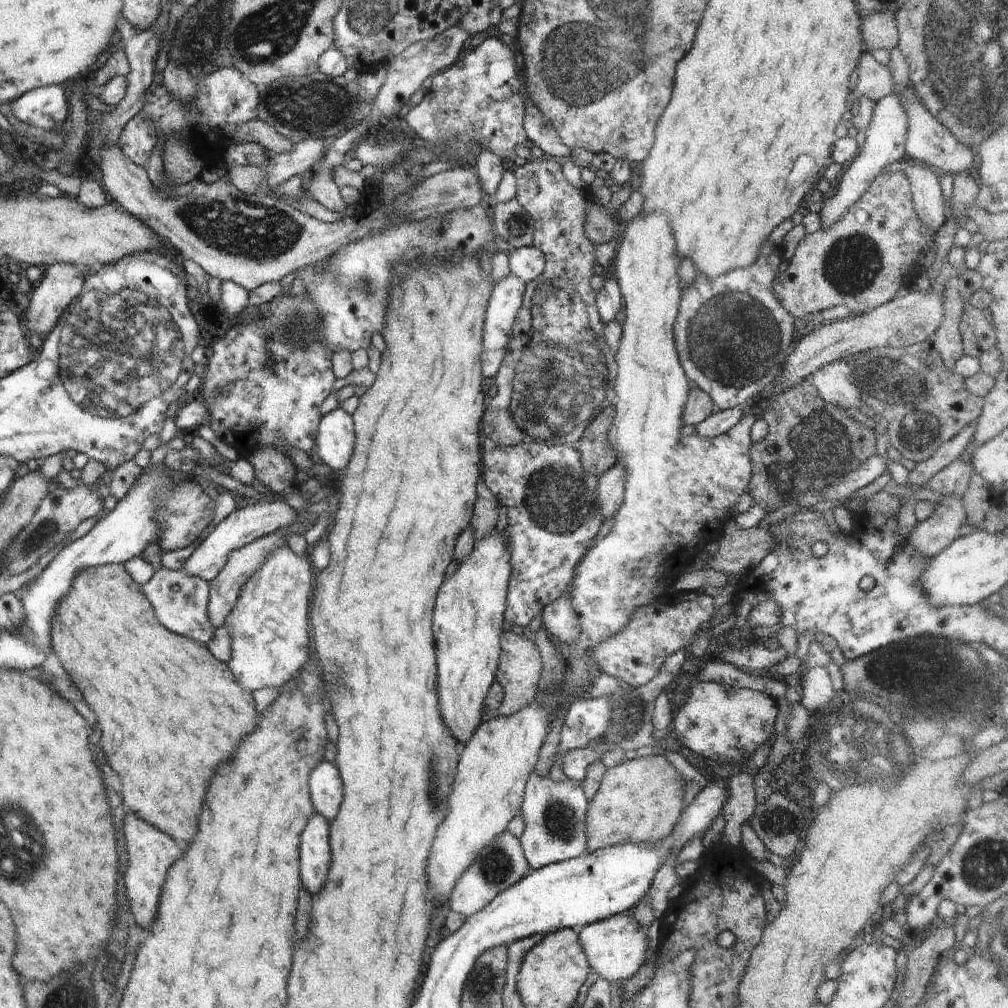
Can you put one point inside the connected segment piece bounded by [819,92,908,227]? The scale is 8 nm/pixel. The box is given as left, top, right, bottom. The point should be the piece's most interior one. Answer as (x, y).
(885, 141)

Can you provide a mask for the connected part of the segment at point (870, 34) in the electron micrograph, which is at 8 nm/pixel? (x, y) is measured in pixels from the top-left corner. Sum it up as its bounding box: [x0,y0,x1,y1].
[862,12,899,51]

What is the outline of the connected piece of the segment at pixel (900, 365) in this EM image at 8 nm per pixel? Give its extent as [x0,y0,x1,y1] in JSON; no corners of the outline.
[848,339,985,464]

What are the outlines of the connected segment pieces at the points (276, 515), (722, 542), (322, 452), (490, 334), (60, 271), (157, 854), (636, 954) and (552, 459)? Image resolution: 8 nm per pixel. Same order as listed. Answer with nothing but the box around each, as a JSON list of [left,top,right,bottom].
[[183,499,299,582],[710,520,776,580],[315,409,355,473],[480,274,526,378],[25,263,84,340],[123,816,182,930],[578,914,649,982],[482,438,604,627]]

